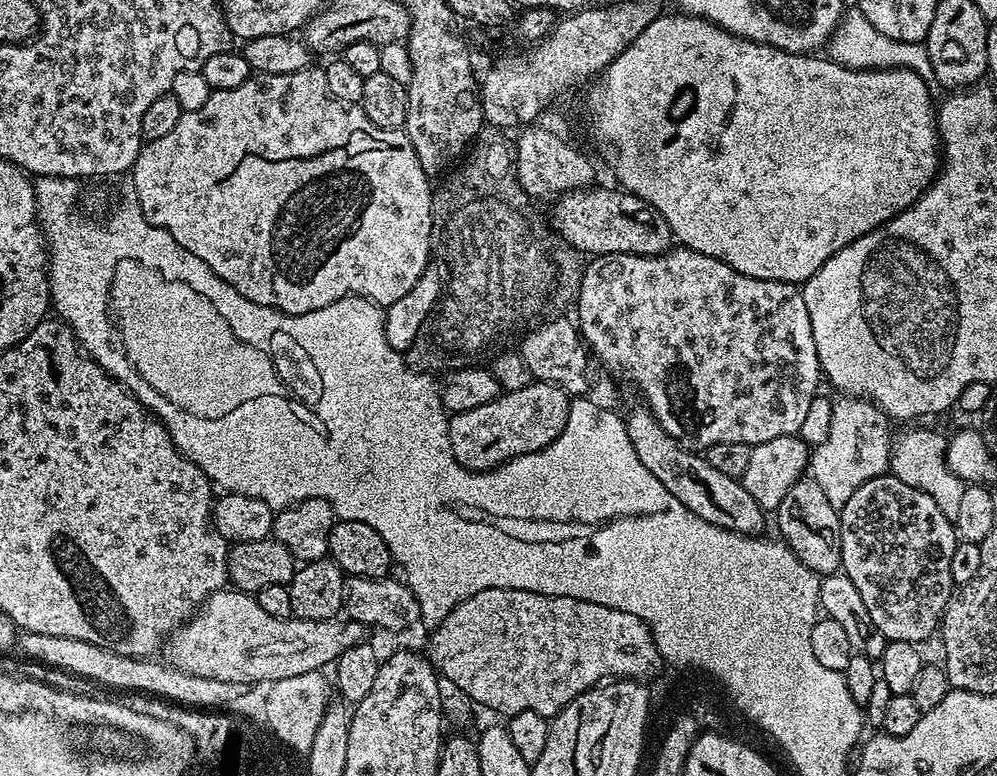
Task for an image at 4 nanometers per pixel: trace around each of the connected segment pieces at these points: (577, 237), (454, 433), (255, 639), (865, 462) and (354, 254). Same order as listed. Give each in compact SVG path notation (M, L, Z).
M616 186L596 187L565 192L551 205L551 226L560 237L570 242L570 246L592 258L623 252L639 256L660 256L673 247L674 237L670 226L666 218L662 218L662 214L654 210L654 206L650 206L632 192L623 191Z
M533 382L522 386L522 390L501 391L495 400L486 402L486 406L457 412L448 421L454 458L471 472L488 472L522 454L534 454L562 434L569 403L569 393L556 384Z
M221 590L208 597L205 604L201 604L193 616L185 620L184 623L168 637L166 641L166 652L168 648L169 657L167 656L167 659L170 661L173 668L181 668L184 672L198 674L198 678L214 678L218 682L234 682L235 684L251 686L251 684L260 684L263 680L265 680L265 682L271 682L274 680L281 680L282 678L294 678L294 674L320 672L324 670L327 664L335 665L344 652L359 644L365 643L365 641L369 639L368 635L370 635L368 625L351 618L337 618L334 620L298 620L295 618L290 620L279 620L278 618L270 618L270 614L266 614L266 610L262 610L262 606L258 606L255 595L246 592L237 592L235 590Z
M844 394L832 400L828 436L810 452L810 475L822 486L826 498L837 505L850 502L858 486L889 471L894 431L888 424L891 424L890 417L863 396Z
M313 66L294 74L254 74L234 90L213 90L199 110L184 112L178 126L163 138L154 138L141 147L130 173L134 198L150 223L165 228L190 254L202 258L222 282L234 286L242 298L258 302L258 306L275 308L288 316L301 316L330 306L344 296L363 296L381 306L389 306L410 292L425 268L429 267L428 252L432 247L433 181L422 170L418 154L407 132L399 128L374 126L359 106L347 104L330 94L323 67Z

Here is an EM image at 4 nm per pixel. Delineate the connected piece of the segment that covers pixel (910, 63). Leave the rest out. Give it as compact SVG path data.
M852 6L840 17L838 26L832 31L832 39L826 45L827 55L835 64L844 68L905 68L916 72L923 80L932 80L930 54L923 43L898 42L894 38L886 38L886 34L878 29L862 14L859 8Z

